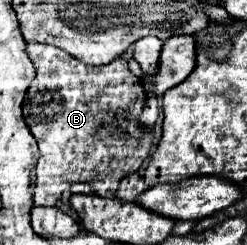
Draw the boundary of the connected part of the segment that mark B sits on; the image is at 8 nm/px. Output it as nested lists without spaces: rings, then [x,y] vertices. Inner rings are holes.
[[[28,44],[26,52],[36,66],[36,78],[32,80],[22,104],[24,120],[40,146],[34,204],[58,206],[60,194],[68,190],[72,182],[90,182],[98,196],[112,198],[118,190],[118,182],[142,166],[154,142],[154,126],[140,124],[140,114],[148,98],[142,80],[128,70],[124,58],[116,58],[110,64],[92,68],[50,44]]]

